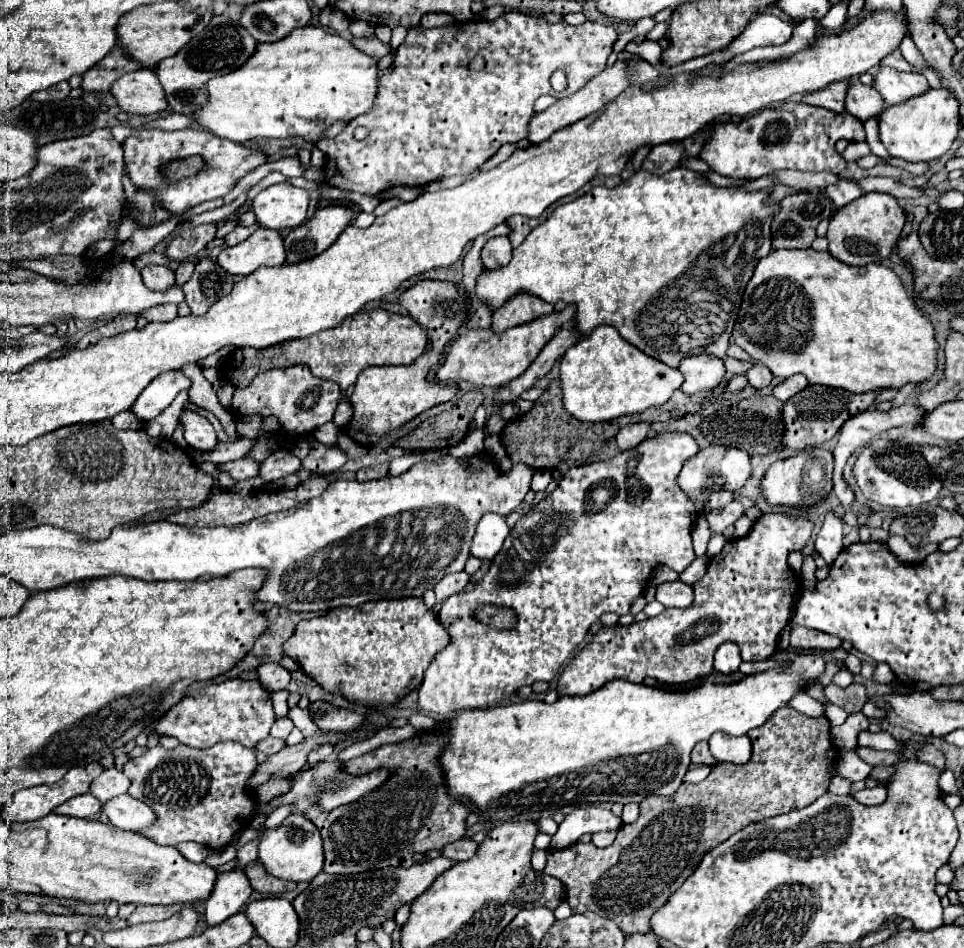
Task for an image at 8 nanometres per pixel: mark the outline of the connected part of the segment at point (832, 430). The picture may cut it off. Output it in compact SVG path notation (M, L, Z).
M808 385L808 389L796 393L796 397L790 397L784 403L784 423L786 423L786 433L784 433L784 447L790 449L804 449L804 447L816 447L822 445L824 441L830 441L836 437L842 429L842 425L862 413L874 407L874 399L880 391L868 391L868 393L848 393L844 389L832 389L824 385Z

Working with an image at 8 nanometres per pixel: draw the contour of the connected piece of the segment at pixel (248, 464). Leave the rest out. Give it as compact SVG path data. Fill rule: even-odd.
M244 457L244 459L238 459L238 461L222 463L222 465L218 465L218 469L228 471L232 475L232 479L236 479L236 481L242 481L242 479L256 477L260 473L260 463L254 461L252 457Z

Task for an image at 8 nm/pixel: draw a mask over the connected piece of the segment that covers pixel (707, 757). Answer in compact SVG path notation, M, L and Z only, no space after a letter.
M701 741L694 747L694 751L692 751L692 763L694 765L708 765L708 767L716 765L716 761L714 761L714 757L710 753L708 741Z

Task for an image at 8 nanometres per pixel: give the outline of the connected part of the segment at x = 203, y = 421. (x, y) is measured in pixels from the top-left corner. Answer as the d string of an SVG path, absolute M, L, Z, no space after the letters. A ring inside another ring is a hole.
M182 409L180 423L184 427L184 439L190 447L212 451L218 445L218 437L216 437L212 423L206 417L202 417L200 413Z

